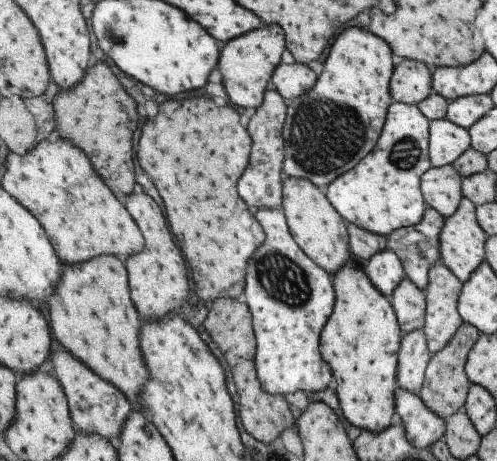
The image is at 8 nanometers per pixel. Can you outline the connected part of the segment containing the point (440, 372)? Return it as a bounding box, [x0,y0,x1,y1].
[419,322,480,420]

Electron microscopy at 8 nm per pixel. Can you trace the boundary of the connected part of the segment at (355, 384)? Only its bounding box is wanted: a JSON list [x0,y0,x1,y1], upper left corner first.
[320,264,403,430]

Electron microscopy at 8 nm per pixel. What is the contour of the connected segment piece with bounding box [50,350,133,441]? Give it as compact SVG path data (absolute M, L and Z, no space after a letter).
M68 350L52 352L50 358L54 364L56 379L61 384L68 399L71 419L80 428L82 434L100 435L107 441L112 440L112 438L114 440L121 438L125 422L133 411L124 394L111 382L106 382L95 372L92 372Z

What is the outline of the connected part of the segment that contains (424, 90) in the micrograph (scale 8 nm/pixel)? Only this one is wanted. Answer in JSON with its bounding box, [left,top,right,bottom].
[389,60,433,105]

